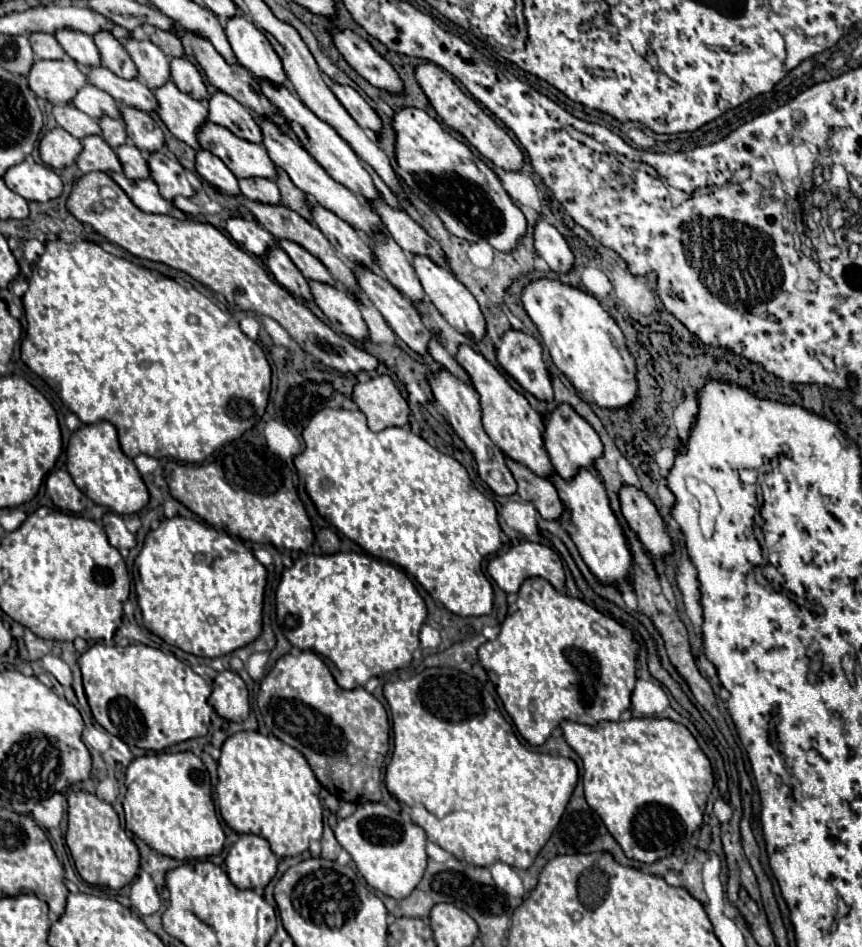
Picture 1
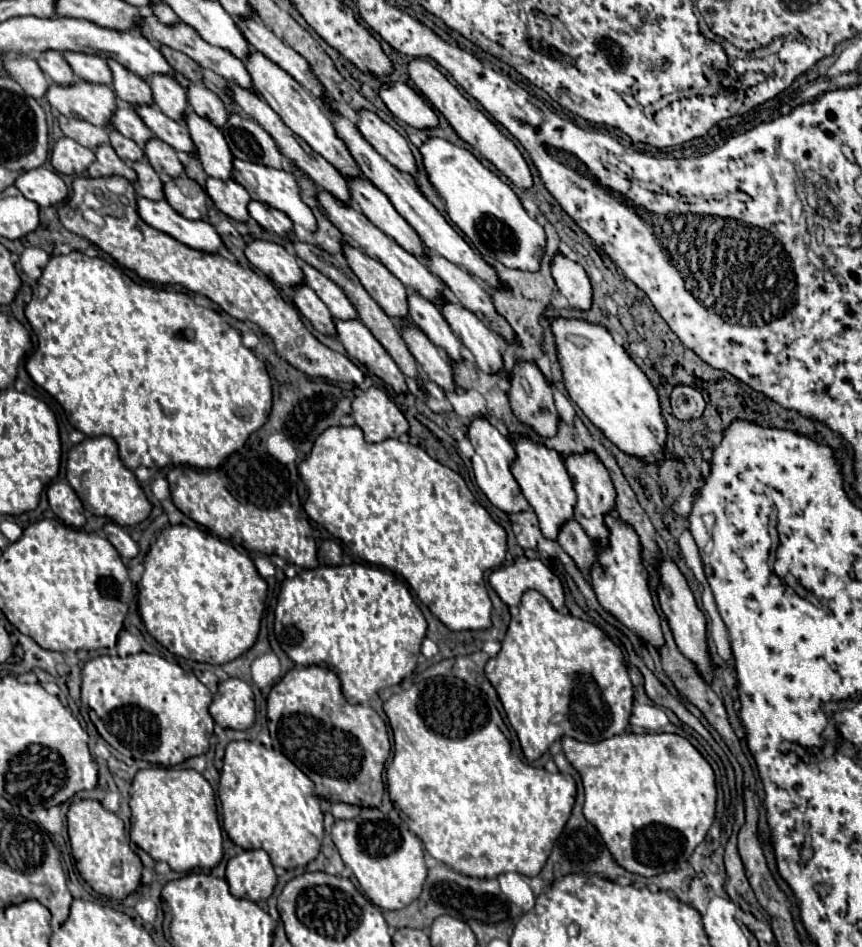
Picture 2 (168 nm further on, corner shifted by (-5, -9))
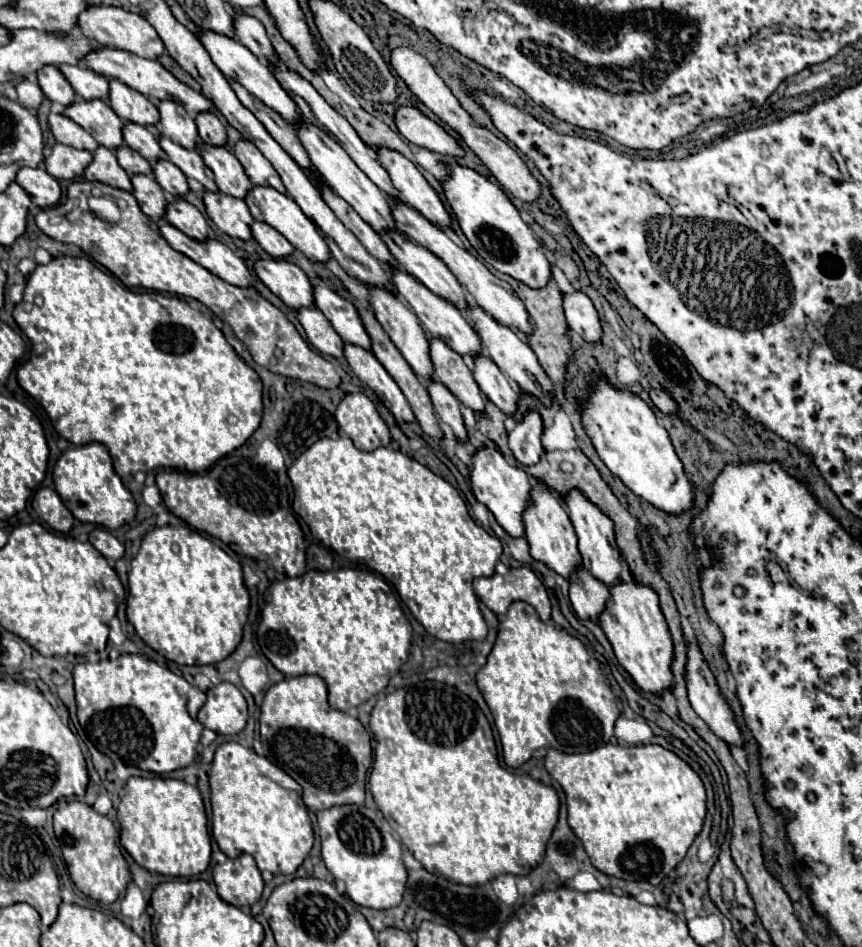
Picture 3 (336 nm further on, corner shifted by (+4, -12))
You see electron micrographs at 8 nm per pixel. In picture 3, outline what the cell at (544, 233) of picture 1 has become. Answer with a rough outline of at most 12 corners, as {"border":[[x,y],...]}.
{"border":[[564,294],[568,326],[582,340],[598,342],[602,328],[592,300]]}

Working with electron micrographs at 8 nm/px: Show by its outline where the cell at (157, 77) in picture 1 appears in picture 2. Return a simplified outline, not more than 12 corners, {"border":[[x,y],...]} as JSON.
{"border":[[171,77],[147,79],[153,103],[171,119],[183,121],[187,91]]}

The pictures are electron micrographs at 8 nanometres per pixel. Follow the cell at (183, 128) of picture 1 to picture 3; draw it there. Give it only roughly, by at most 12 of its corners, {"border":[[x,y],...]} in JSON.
{"border":[[200,144],[222,194],[246,198],[254,188],[226,148]]}

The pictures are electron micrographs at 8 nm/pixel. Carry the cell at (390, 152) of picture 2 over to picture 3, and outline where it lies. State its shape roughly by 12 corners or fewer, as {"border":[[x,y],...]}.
{"border":[[376,150],[394,188],[436,226],[452,226],[440,196],[408,158]]}

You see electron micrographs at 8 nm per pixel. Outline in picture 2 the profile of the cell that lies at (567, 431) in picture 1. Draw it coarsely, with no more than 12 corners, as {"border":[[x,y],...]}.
{"border":[[593,451],[565,455],[575,519],[605,545],[615,509],[609,471]]}

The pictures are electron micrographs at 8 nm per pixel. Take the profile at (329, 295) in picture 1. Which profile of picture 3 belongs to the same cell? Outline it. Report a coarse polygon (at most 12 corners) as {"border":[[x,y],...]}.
{"border":[[346,344],[354,374],[376,392],[398,422],[414,412],[398,384],[360,346]]}

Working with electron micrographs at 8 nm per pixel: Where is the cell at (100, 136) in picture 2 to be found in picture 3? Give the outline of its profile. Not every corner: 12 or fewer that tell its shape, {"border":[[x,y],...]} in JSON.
{"border":[[50,114],[60,144],[94,152],[98,142],[68,116]]}

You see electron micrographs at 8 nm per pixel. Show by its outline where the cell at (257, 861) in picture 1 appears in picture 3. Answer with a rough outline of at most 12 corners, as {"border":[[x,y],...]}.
{"border":[[250,854],[216,864],[218,896],[252,906],[264,880]]}

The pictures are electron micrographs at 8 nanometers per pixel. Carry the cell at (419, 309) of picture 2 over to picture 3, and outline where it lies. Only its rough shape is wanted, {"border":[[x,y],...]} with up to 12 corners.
{"border":[[430,340],[436,378],[462,406],[484,414],[482,396],[464,358]]}

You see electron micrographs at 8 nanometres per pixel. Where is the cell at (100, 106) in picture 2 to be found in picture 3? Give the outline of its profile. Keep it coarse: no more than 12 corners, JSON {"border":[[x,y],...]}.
{"border":[[76,100],[64,114],[112,152],[124,122],[104,100]]}

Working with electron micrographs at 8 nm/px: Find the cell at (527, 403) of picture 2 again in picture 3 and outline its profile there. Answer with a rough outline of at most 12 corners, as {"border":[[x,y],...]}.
{"border":[[528,412],[508,434],[514,458],[534,466],[542,454],[542,420]]}

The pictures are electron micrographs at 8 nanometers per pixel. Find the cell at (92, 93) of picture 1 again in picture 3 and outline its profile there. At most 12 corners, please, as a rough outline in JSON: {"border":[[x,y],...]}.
{"border":[[126,122],[124,142],[150,164],[166,158],[156,134]]}

